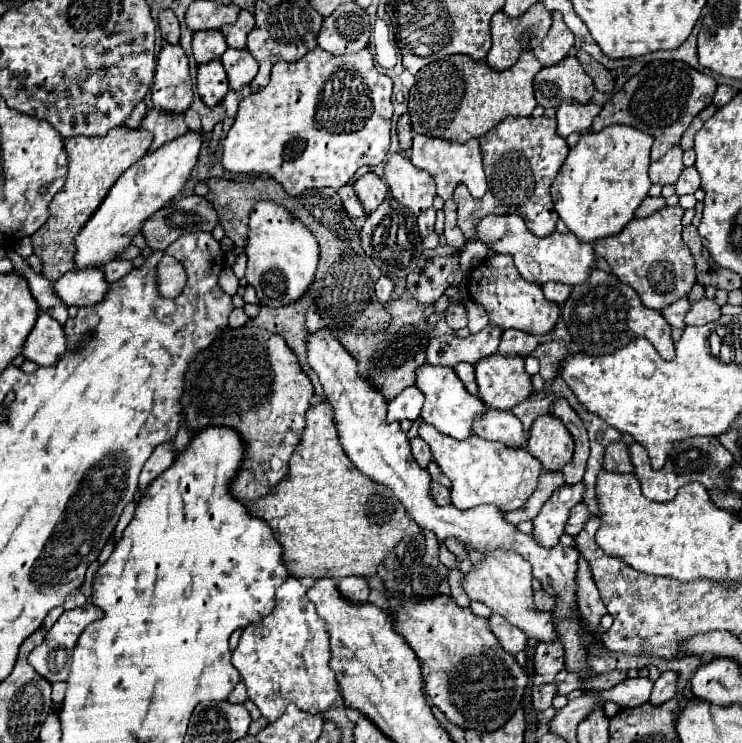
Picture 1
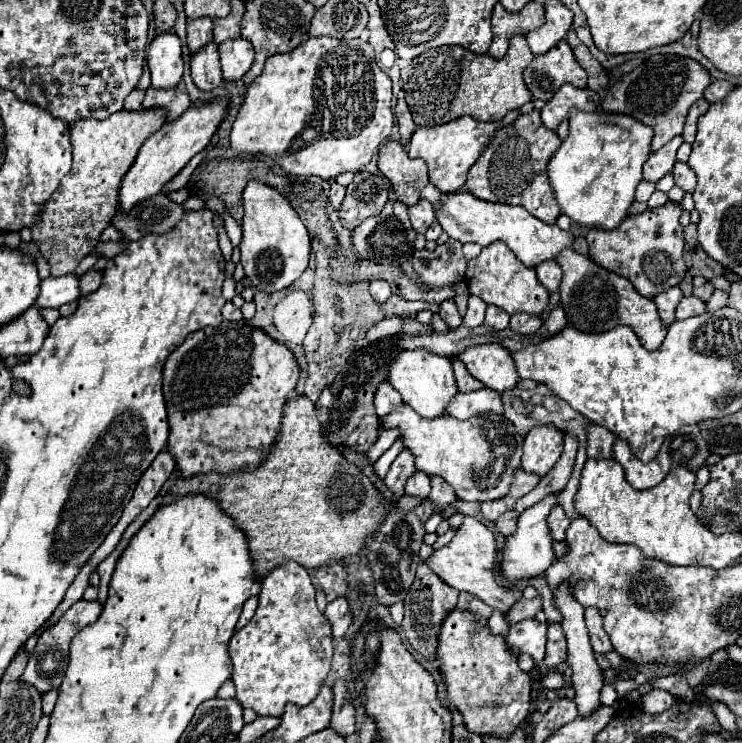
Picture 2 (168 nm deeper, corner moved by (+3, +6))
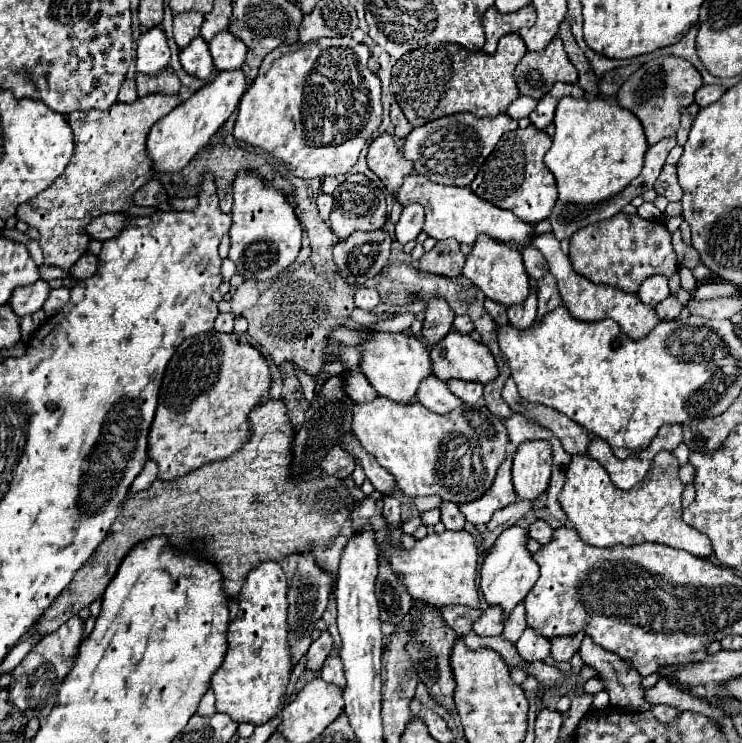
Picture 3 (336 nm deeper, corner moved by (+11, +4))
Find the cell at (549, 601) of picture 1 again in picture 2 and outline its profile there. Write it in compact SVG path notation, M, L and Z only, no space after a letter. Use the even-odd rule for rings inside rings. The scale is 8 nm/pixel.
M536 597L532 601L522 599L522 601L516 601L516 605L512 605L512 609L508 609L504 613L504 619L508 623L518 623L518 621L522 621L526 617L534 617L540 609L542 609L542 597Z

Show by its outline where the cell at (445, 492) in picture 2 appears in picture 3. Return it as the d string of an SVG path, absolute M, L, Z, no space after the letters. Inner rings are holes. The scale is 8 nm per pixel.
M442 501L440 507L442 511L442 523L446 525L446 529L462 529L464 527L464 515L460 513L458 505L456 503L450 503L450 501Z

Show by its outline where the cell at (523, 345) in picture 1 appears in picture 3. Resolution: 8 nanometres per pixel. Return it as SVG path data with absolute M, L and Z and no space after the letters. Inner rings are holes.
M530 291L530 297L522 305L508 307L510 325L516 329L528 329L536 319L536 293Z

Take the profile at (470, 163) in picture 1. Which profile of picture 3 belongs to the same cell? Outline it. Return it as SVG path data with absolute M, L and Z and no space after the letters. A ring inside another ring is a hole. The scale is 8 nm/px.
M456 113L430 121L414 129L404 141L404 157L414 163L414 171L434 183L466 187L476 177L476 171L484 163L486 155L492 153L498 139L518 127L518 121L508 113L500 113L492 119L476 119L472 113Z

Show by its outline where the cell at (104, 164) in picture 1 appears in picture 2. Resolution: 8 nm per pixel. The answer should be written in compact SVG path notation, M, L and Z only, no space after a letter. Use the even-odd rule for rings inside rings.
M164 109L116 111L108 119L80 119L70 127L74 165L60 187L44 203L42 215L30 227L32 241L48 259L54 277L74 273L78 263L90 255L100 239L100 233L112 223L118 211L118 193L124 175L132 167L142 143L156 133L166 121Z

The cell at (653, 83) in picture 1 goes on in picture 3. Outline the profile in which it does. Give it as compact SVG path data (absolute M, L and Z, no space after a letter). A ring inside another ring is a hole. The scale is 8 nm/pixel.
M662 55L648 61L636 73L632 73L628 81L618 89L616 101L620 107L632 111L640 119L648 145L656 145L660 139L676 135L680 115L694 101L694 93L700 87L702 75L692 63L674 55Z

